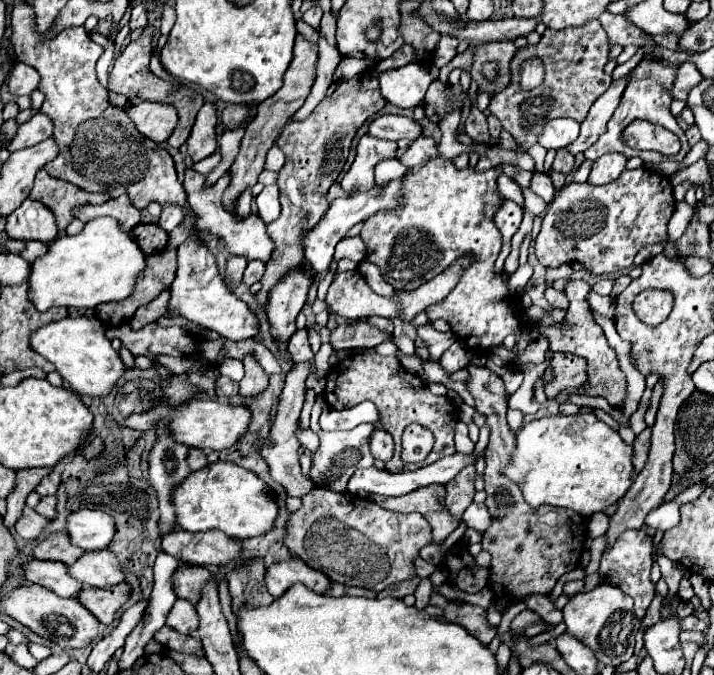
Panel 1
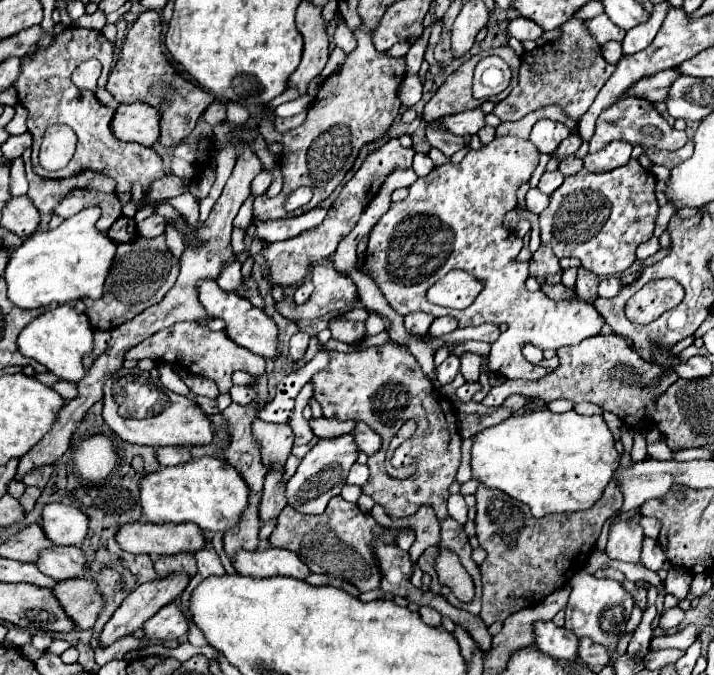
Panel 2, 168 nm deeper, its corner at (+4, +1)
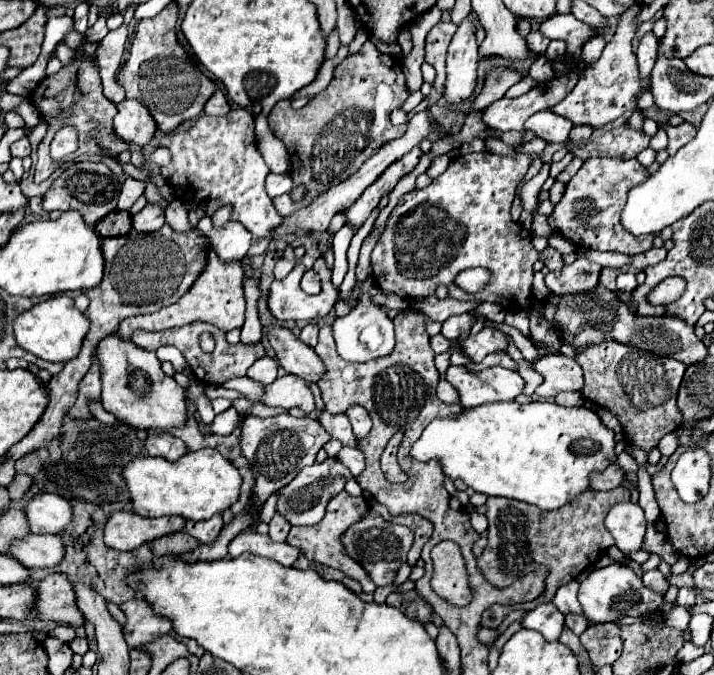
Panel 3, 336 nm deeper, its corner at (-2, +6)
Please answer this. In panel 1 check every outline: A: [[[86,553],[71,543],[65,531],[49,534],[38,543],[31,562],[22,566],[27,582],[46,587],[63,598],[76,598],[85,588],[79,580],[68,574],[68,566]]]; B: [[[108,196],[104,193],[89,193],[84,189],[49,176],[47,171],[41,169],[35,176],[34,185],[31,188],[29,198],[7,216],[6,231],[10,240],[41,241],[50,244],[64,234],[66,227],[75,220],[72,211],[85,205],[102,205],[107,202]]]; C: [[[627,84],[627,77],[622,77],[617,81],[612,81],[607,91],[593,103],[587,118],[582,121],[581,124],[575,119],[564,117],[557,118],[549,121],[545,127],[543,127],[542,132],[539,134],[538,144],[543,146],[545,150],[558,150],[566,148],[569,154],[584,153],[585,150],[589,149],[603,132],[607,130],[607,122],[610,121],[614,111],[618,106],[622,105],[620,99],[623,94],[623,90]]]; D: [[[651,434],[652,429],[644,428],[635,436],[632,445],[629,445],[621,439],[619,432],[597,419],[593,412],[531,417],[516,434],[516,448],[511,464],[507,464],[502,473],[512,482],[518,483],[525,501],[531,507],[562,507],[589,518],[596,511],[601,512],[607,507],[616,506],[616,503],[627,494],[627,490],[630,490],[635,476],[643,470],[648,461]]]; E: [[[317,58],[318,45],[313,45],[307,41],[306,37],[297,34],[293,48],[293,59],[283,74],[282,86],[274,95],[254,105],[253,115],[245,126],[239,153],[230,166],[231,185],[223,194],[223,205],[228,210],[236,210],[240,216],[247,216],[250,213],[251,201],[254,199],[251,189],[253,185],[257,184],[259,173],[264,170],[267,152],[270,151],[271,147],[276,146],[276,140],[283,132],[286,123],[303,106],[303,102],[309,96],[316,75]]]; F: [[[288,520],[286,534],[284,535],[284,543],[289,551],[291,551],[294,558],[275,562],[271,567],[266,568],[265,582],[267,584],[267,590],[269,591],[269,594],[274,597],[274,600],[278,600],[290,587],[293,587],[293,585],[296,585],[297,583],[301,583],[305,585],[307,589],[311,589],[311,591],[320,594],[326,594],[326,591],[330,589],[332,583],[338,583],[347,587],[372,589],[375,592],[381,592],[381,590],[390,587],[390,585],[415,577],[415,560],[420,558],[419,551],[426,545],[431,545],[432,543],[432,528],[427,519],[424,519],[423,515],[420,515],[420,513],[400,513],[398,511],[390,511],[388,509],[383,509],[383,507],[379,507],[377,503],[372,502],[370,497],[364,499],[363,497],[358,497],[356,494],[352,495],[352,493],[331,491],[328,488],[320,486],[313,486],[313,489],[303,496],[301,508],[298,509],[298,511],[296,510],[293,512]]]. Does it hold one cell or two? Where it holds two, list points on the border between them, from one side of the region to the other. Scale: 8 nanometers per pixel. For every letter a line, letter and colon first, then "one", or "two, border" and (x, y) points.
A: two, border (35, 558), (53, 559), (63, 562), (67, 566)
B: two, border (29, 198), (40, 201), (54, 215), (59, 234)
C: two, border (580, 124), (578, 135), (566, 148)
D: two, border (632, 445), (633, 461), (634, 476)
E: two, border (251, 188), (249, 186), (236, 198), (234, 203), (235, 209)
F: two, border (294, 557), (297, 556), (308, 566), (321, 570), (332, 582)

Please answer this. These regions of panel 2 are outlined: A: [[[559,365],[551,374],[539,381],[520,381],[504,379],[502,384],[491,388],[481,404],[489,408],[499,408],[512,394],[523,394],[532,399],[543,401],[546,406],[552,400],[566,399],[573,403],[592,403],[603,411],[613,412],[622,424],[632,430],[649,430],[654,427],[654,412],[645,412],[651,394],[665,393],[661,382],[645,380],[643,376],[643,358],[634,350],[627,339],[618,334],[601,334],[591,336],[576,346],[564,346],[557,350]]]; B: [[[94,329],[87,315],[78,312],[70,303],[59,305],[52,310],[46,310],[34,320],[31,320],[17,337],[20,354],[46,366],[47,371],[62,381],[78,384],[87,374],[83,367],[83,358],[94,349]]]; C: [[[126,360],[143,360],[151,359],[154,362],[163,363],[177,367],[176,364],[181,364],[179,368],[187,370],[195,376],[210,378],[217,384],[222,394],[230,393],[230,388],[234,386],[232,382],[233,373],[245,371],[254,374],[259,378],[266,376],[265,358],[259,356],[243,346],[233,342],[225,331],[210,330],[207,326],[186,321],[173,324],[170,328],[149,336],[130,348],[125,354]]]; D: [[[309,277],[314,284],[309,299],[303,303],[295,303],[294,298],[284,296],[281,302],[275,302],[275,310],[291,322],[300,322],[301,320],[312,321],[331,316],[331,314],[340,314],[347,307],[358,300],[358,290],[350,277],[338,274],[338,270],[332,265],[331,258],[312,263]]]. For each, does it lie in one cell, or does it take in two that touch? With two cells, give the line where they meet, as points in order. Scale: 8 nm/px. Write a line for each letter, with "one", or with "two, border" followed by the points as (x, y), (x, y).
A: one
B: one
C: one
D: one

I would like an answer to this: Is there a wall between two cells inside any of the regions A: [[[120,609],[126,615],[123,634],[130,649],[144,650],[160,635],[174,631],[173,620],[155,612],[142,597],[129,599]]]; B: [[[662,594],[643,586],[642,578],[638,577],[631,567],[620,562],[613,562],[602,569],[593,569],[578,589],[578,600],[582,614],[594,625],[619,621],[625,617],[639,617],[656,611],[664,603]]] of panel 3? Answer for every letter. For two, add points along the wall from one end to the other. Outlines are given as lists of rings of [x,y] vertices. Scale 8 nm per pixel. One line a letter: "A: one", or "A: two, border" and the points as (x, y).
A: one
B: one

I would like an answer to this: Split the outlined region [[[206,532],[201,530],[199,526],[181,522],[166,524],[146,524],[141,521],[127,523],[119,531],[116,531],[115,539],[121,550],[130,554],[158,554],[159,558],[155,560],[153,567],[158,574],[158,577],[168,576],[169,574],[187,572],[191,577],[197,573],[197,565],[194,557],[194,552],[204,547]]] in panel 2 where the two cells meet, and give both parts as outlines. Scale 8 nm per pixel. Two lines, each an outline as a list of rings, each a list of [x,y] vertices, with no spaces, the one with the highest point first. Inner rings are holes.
[[[137,521],[121,526],[116,531],[115,539],[124,552],[161,556],[194,553],[204,547],[205,534],[199,526],[187,522],[144,524]]]
[[[194,553],[164,554],[155,560],[153,567],[158,577],[168,576],[169,574],[187,572],[191,577],[197,573],[197,565]]]

